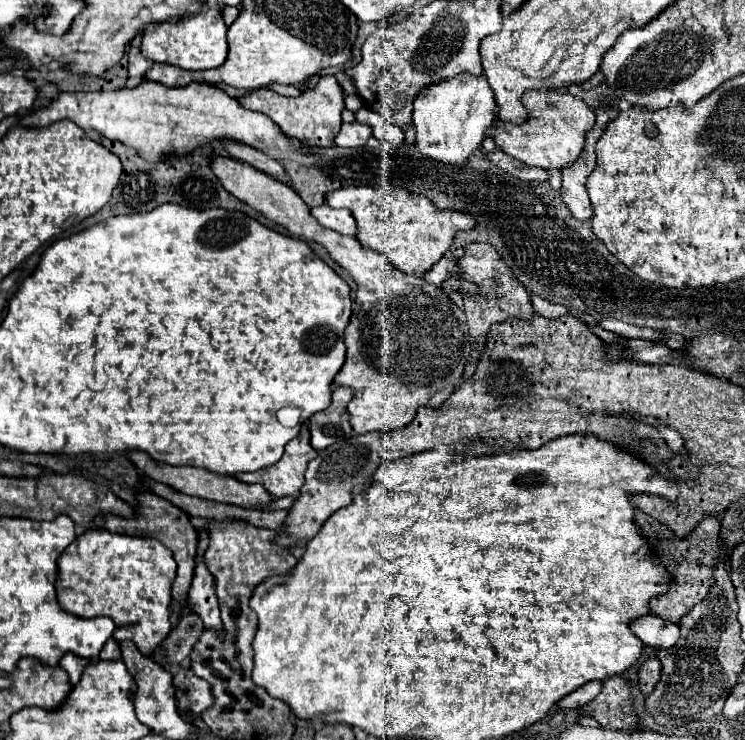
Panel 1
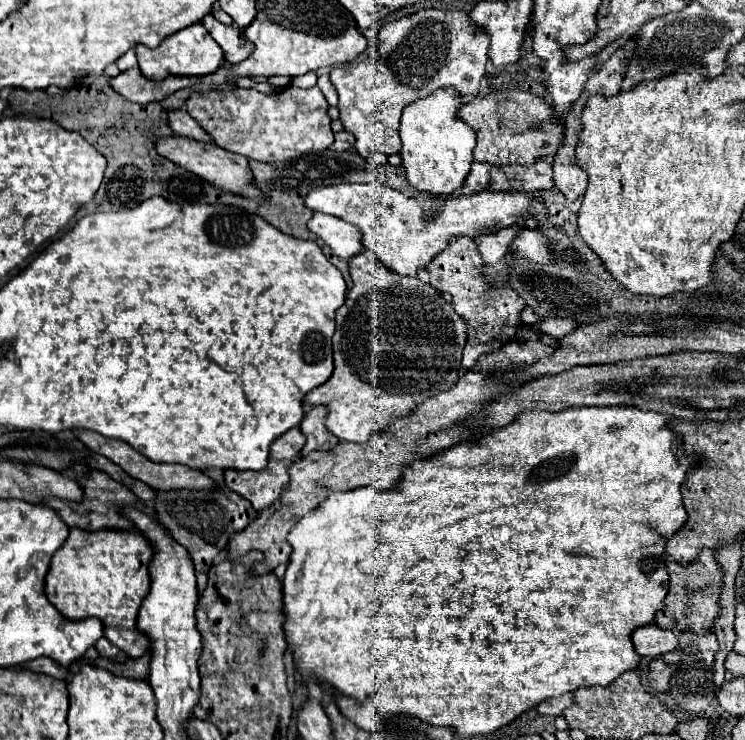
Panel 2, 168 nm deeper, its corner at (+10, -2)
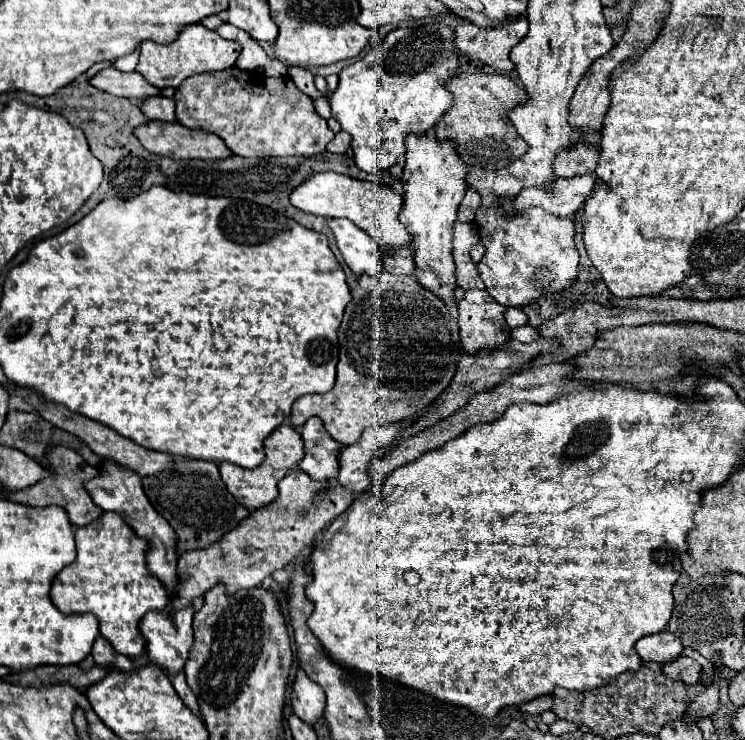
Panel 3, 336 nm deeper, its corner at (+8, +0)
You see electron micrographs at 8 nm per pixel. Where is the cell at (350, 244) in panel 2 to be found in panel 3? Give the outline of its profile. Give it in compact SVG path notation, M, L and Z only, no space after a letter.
M346 218L328 220L328 228L336 236L344 262L356 276L378 276L382 272L380 246L374 238L370 238L370 234L366 234L366 230L354 226Z

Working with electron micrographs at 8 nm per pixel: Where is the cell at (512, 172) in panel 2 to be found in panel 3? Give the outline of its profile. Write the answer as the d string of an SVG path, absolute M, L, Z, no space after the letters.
M580 142L578 146L574 146L574 150L558 154L556 162L554 162L556 176L572 178L576 174L594 172L596 164L598 164L598 150L600 150L600 144Z

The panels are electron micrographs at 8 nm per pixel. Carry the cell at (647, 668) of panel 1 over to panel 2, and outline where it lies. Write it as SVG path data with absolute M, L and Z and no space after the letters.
M660 658L652 660L648 664L648 684L650 684L650 688L656 690L656 692L668 690L668 680L670 680L672 672L674 672L674 668L664 664Z

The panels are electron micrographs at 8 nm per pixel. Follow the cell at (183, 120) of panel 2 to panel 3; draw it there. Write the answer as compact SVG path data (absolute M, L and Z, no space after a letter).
M150 96L144 98L140 104L142 114L148 120L162 120L162 122L176 122L176 114L174 114L174 100L172 98L164 98L164 96Z

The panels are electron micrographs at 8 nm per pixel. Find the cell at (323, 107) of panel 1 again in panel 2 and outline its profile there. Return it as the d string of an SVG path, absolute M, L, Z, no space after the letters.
M286 86L272 96L254 88L214 88L204 94L192 94L186 106L188 114L220 148L260 162L284 162L308 152L322 152L334 140L328 102L318 86L308 90Z

